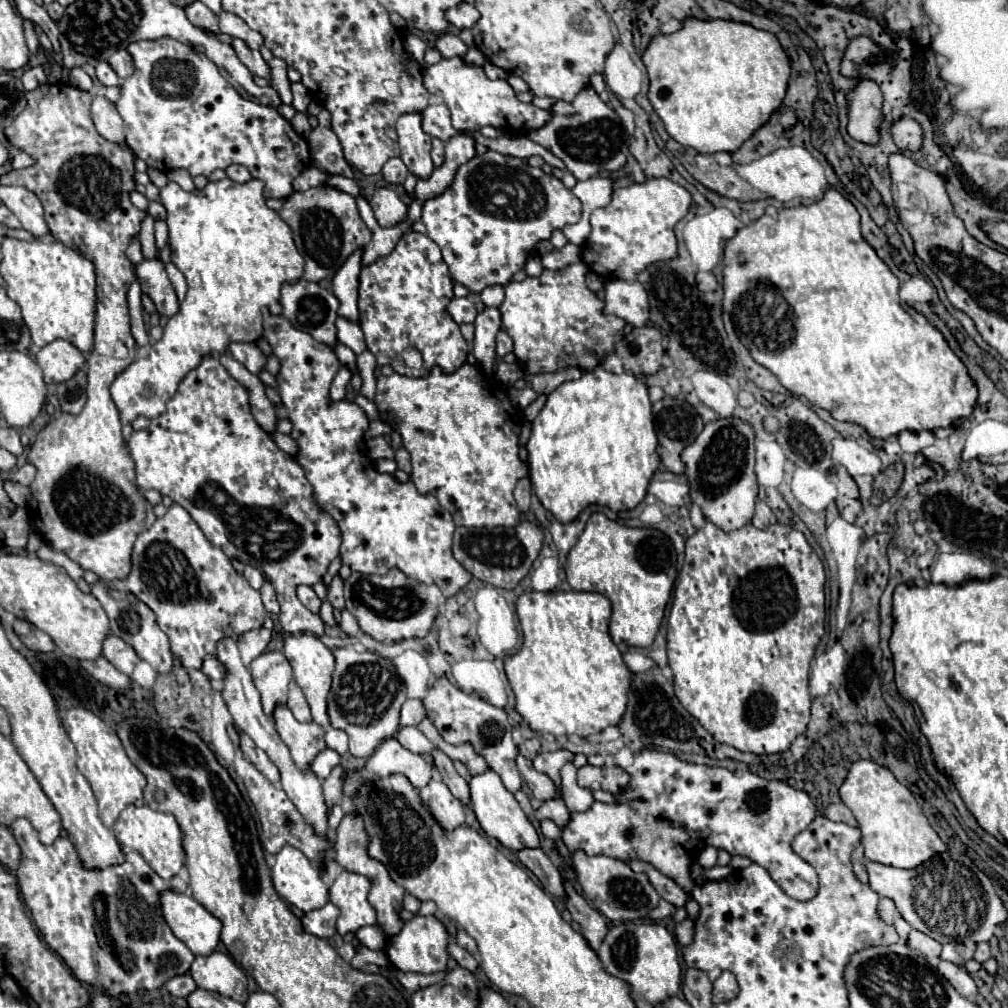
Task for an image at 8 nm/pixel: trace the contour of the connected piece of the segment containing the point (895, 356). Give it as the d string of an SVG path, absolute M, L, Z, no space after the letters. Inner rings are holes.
M827 189L823 199L811 205L803 207L791 207L791 209L779 209L777 217L763 215L755 223L743 227L737 231L733 239L725 243L725 255L723 255L723 311L727 311L733 319L735 333L739 341L749 349L751 357L767 367L779 383L789 389L793 395L803 395L809 399L813 407L827 409L833 419L837 421L849 421L855 425L861 425L871 437L891 437L905 429L909 431L931 431L935 427L949 427L953 421L969 417L975 401L977 401L977 387L973 385L973 379L969 377L965 365L959 361L959 357L949 349L943 335L917 311L909 313L901 299L899 299L899 279L889 271L889 267L877 257L875 249L861 237L859 229L859 213L857 209L835 189Z

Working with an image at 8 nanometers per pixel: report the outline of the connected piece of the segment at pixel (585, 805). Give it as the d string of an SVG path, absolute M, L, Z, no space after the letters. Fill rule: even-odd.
M565 763L565 765L563 765L563 769L561 769L561 779L563 779L561 795L563 795L563 801L565 801L565 805L569 807L571 813L575 813L575 811L585 811L585 809L589 809L589 805L593 805L595 799L593 799L591 791L577 785L575 765L573 765L573 763Z

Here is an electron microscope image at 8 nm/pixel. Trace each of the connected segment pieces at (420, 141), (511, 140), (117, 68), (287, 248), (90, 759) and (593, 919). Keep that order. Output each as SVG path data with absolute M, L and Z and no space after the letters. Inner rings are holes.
M405 113L397 121L397 135L399 135L399 149L401 149L401 161L407 165L409 173L413 173L417 179L429 179L433 173L433 161L431 161L431 137L421 129L421 115L417 113Z
M473 133L473 137L477 139L477 143L483 143L487 145L491 151L497 151L501 155L511 155L511 157L519 157L519 159L529 159L533 155L539 155L545 159L545 163L549 163L551 167L559 167L565 171L565 163L561 159L557 159L551 151L547 151L545 147L533 143L529 137L521 135L521 137L509 137L509 135L503 135L503 137L497 137L497 139L487 139L487 137L481 137L481 133Z
M125 49L115 51L115 53L107 59L107 63L109 63L111 69L119 75L119 79L125 79L125 77L129 77L129 75L133 73L133 59L129 57L129 53L127 53Z
M221 179L191 193L169 181L161 189L161 203L167 209L171 261L187 279L187 295L179 313L167 321L163 337L151 345L149 357L133 361L111 385L111 397L119 409L123 425L139 415L149 419L159 417L165 411L165 403L175 395L181 379L191 369L199 367L205 355L225 355L231 343L255 343L261 339L261 309L267 307L271 315L279 315L281 285L295 283L303 277L305 261L295 249L289 225L265 205L263 181L251 179L245 185L237 185L235 181Z
M83 707L69 709L63 719L63 727L77 749L77 755L79 755L77 769L83 773L83 777L89 781L95 793L95 799L99 803L101 821L107 827L111 827L127 805L143 807L143 789L147 783L145 775L129 761L115 729L105 725L103 719L99 719L93 711L83 709Z
M565 881L565 891L567 891L565 905L571 911L573 921L579 923L581 935L587 939L589 947L593 951L597 951L599 945L601 945L601 941L605 939L605 933L607 933L605 917L599 911L595 911L581 895L577 895L575 889L573 889L573 885L569 881Z

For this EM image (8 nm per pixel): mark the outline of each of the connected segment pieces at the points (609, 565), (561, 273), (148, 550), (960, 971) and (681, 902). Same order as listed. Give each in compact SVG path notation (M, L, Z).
M593 513L585 525L585 531L581 533L579 541L567 555L567 581L571 589L575 591L595 591L605 595L613 605L613 615L609 621L609 635L615 643L625 641L631 647L649 647L659 631L659 625L663 621L667 603L671 599L675 577L677 577L677 553L671 543L671 539L653 527L625 527L611 519L607 519L603 513Z
M571 263L557 271L543 271L539 277L525 277L521 283L509 281L505 289L505 299L499 305L499 311L503 315L501 329L513 339L515 343L515 357L521 363L521 367L527 373L549 373L559 371L565 367L579 367L581 371L595 369L603 357L613 353L613 345L617 339L623 337L625 323L615 315L603 315L603 301L587 289L585 285L585 265Z
M173 503L167 509L167 513L153 523L151 529L147 529L137 537L133 549L133 567L123 585L127 593L133 593L157 615L161 631L171 641L173 655L187 669L201 669L203 659L207 655L217 653L215 645L219 639L239 637L247 631L263 627L265 621L265 607L261 603L259 591L255 591L247 583L247 579L233 569L229 557L207 541L207 537L191 519L191 515L177 503Z
M939 961L937 969L963 997L973 999L977 995L977 985L975 985L971 975L963 967L959 967L955 963L949 963L949 961Z
M629 861L629 867L635 873L645 873L651 881L651 885L655 887L655 891L669 903L673 903L675 907L685 907L687 903L687 893L669 877L665 877L663 873L659 873L657 869L653 869L653 865L645 865L643 861Z

